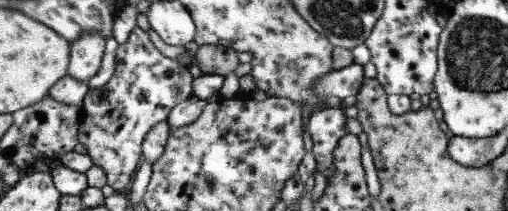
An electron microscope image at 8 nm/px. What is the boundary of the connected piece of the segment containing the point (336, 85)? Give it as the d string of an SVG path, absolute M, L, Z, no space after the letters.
M353 64L318 80L315 92L321 97L356 97L365 79L365 69L361 65Z

